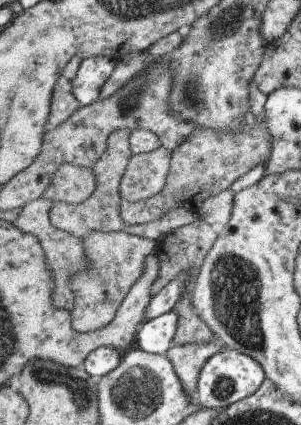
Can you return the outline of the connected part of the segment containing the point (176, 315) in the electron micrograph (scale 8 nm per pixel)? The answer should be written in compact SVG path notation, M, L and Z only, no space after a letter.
M176 309L149 321L139 332L136 346L154 354L165 354L176 345L181 313Z

